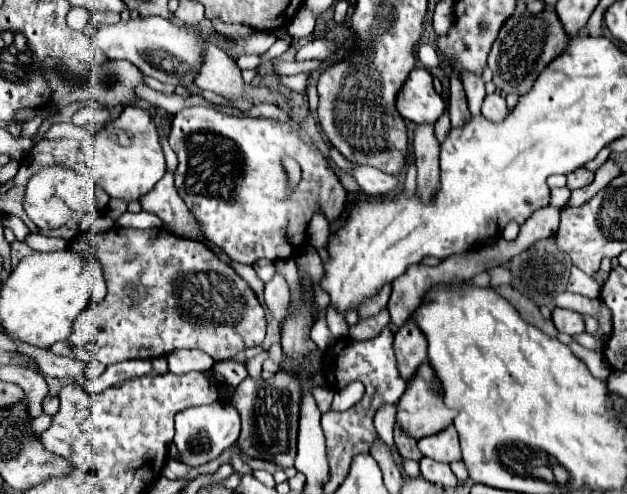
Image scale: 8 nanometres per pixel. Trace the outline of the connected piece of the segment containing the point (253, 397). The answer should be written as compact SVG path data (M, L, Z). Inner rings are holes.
M279 370L269 380L251 380L251 376L247 376L237 386L231 404L241 416L241 434L237 440L241 454L291 468L297 454L297 418L301 404L301 386L297 386L297 378L285 374L285 370Z

